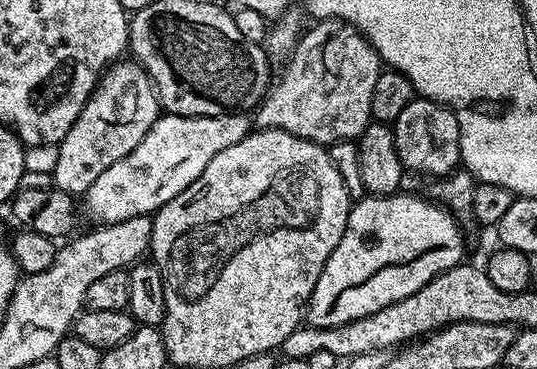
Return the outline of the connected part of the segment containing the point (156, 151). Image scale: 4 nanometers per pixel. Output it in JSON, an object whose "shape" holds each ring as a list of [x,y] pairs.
{"shape":[[[220,112],[215,118],[185,118],[163,113],[148,128],[144,140],[128,156],[116,160],[86,190],[86,210],[95,218],[95,223],[108,226],[120,220],[132,220],[132,216],[153,215],[168,200],[184,192],[208,168],[208,160],[216,152],[232,148],[232,144],[244,140],[251,130],[252,118],[246,112]]]}

